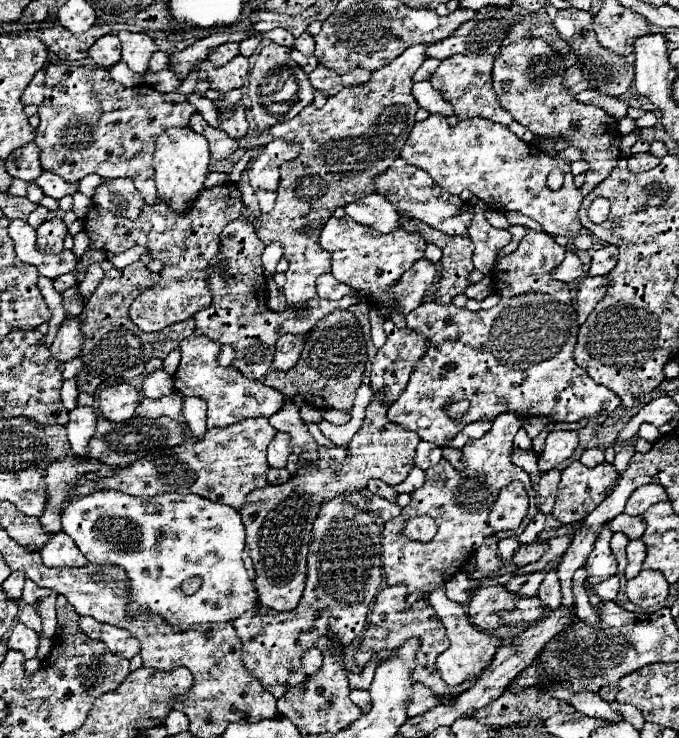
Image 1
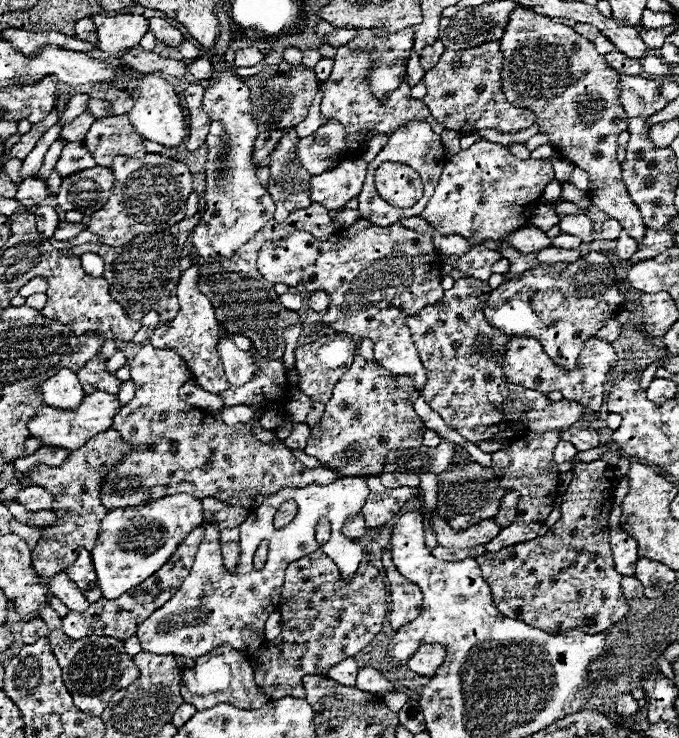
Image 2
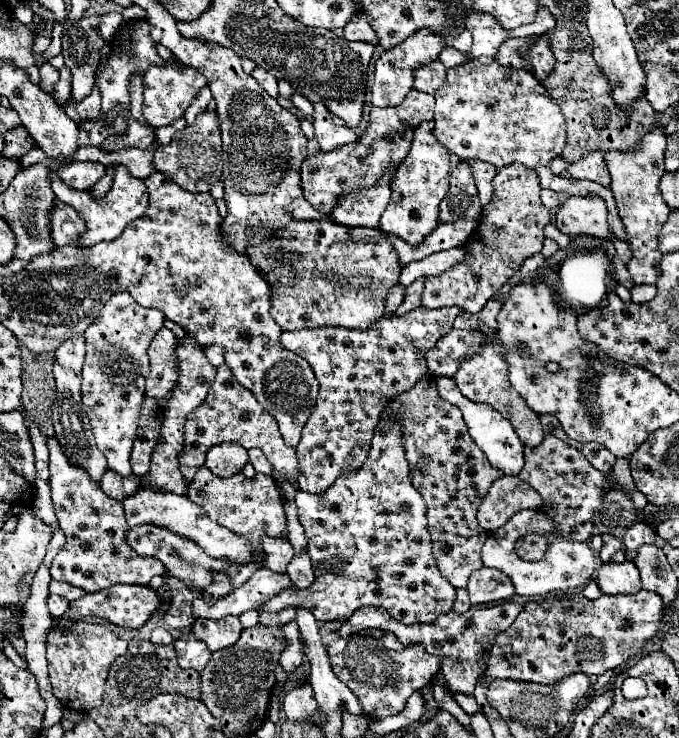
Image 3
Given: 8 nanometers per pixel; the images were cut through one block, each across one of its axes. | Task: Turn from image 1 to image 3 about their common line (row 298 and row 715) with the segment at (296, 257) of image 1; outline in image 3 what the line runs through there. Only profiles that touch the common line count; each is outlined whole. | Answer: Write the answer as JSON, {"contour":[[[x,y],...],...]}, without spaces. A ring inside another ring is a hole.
{"contour":[[[302,684],[298,688],[294,688],[292,692],[288,692],[282,698],[282,706],[286,712],[288,720],[310,720],[312,714],[316,712],[316,702],[314,702],[314,692],[310,690],[310,684]]]}

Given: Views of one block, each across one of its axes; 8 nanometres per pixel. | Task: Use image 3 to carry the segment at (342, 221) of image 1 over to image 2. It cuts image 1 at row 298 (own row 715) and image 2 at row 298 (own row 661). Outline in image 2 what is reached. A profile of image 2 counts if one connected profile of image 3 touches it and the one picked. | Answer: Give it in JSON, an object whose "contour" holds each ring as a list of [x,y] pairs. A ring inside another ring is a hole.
{"contour":[[[362,218],[348,228],[334,232],[330,240],[314,240],[308,232],[294,232],[278,244],[264,244],[258,256],[258,270],[268,282],[284,282],[299,293],[328,292],[330,306],[322,324],[328,324],[338,332],[370,338],[376,346],[376,362],[396,376],[410,376],[418,390],[424,388],[426,370],[406,328],[406,316],[410,316],[410,312],[420,312],[422,306],[442,298],[444,288],[440,286],[440,268],[440,254],[430,236],[418,234],[402,224],[380,228]]]}

